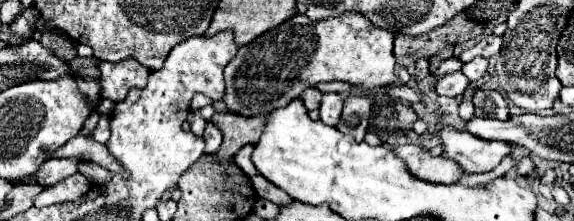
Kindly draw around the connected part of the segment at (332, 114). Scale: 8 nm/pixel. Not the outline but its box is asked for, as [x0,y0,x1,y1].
[320,93,342,127]

